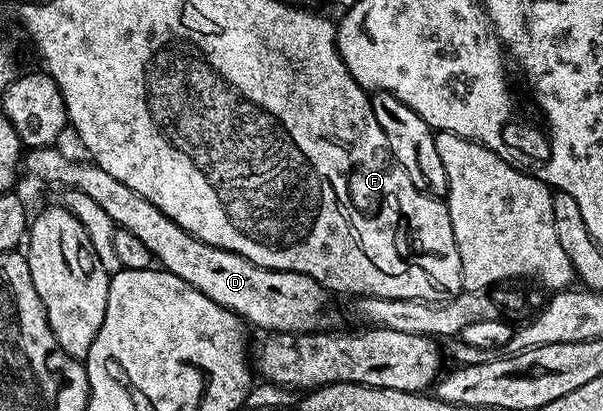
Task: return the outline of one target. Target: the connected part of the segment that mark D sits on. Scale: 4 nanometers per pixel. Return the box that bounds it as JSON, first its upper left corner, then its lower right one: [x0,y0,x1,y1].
[22,146,329,334]

